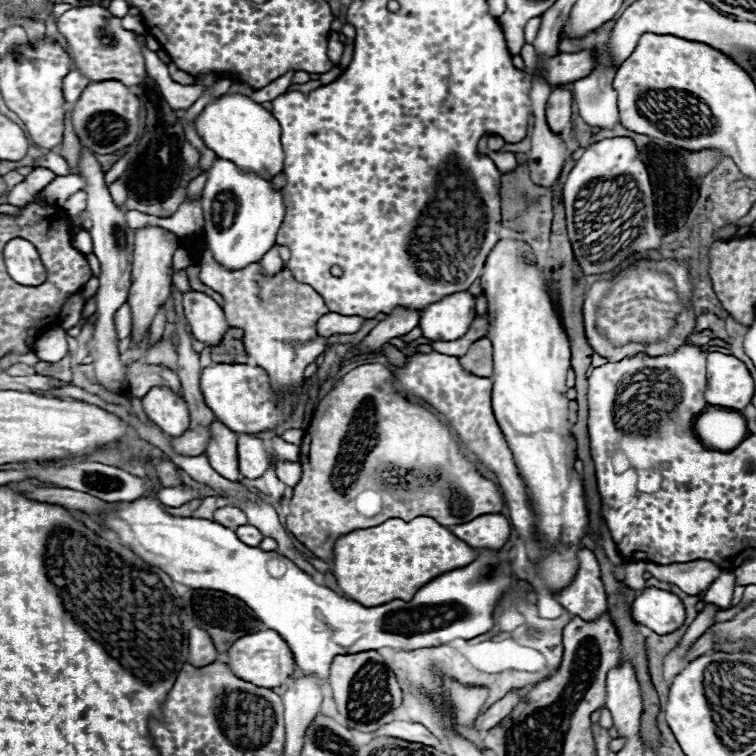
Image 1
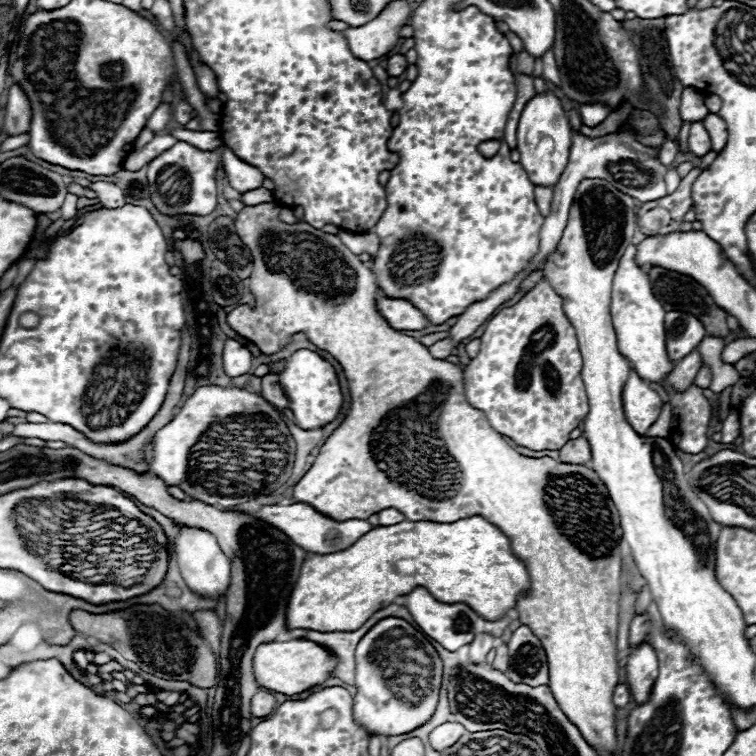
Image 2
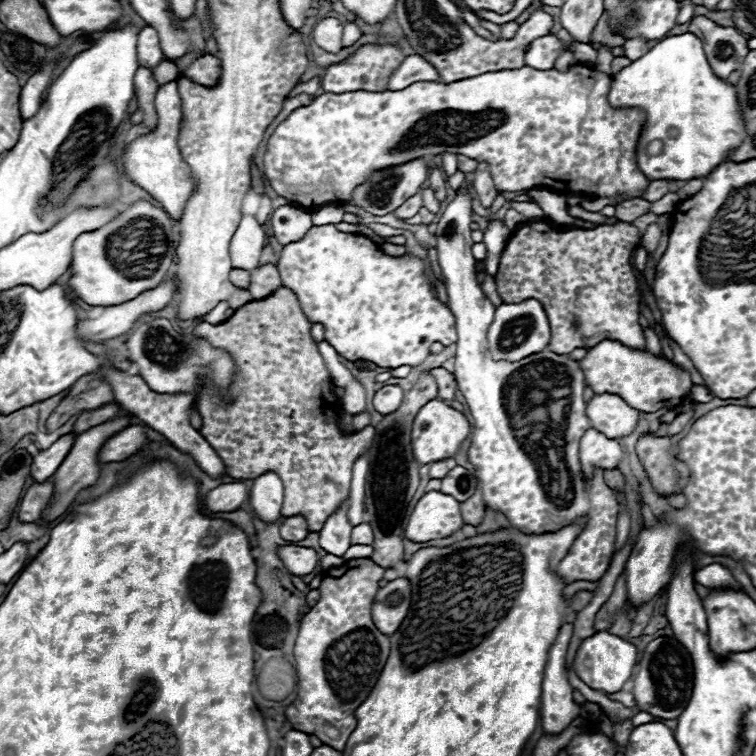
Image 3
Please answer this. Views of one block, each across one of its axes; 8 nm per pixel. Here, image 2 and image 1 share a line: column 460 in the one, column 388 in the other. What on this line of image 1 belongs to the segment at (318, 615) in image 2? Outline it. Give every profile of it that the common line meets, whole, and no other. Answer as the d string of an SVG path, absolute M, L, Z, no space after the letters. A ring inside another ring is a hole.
M418 516L410 522L400 518L390 518L378 526L362 528L348 532L336 540L334 546L334 576L338 580L338 586L356 602L360 604L386 604L388 600L412 600L412 596L428 584L428 580L434 580L436 576L450 572L452 568L462 568L464 564L470 564L476 560L478 552L470 548L464 540L456 538L448 528L438 524L436 520L428 516Z

